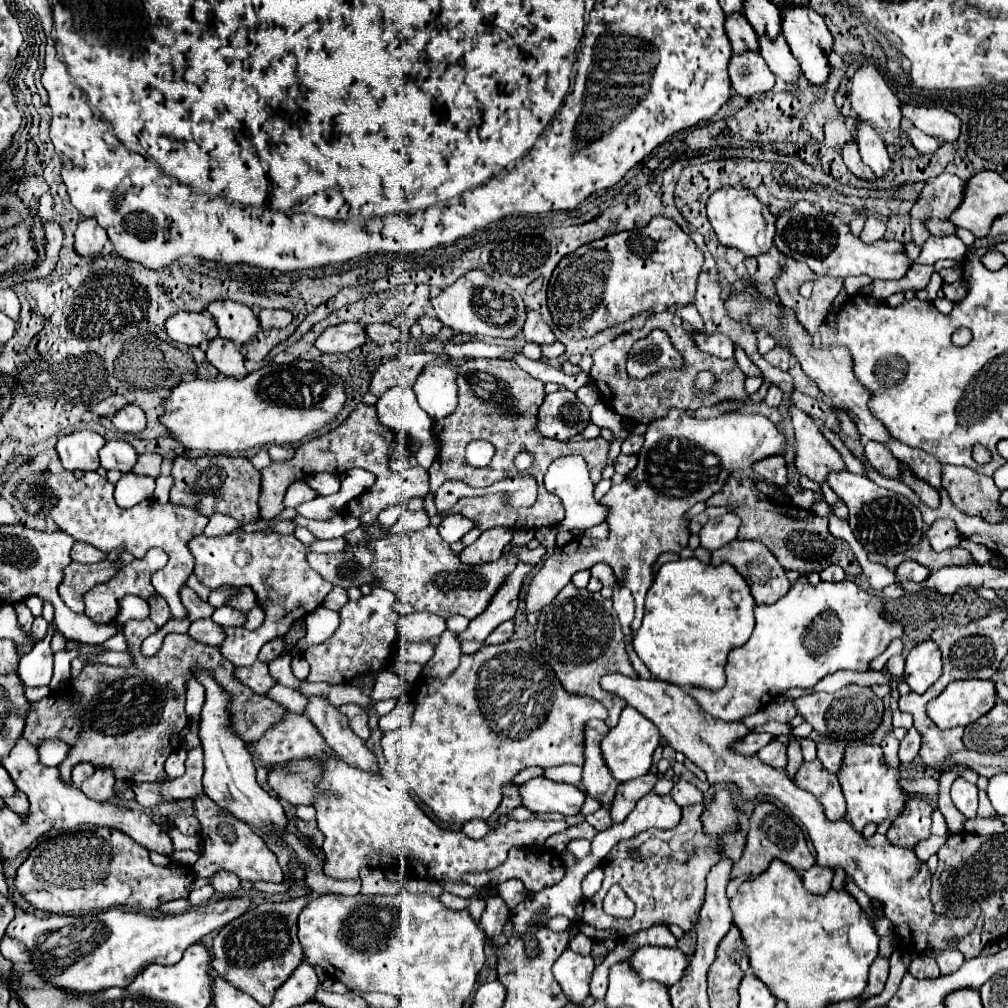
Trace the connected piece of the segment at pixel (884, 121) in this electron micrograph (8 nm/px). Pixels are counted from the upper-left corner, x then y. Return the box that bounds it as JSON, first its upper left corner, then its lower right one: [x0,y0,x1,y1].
[852,64,902,130]

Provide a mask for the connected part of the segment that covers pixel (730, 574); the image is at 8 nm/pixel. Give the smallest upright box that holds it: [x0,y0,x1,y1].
[634,558,754,690]

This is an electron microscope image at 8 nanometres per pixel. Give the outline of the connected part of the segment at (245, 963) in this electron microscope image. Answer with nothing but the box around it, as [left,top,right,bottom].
[212,898,304,1006]

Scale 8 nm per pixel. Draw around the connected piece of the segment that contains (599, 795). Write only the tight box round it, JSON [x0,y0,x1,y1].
[582,720,618,804]

